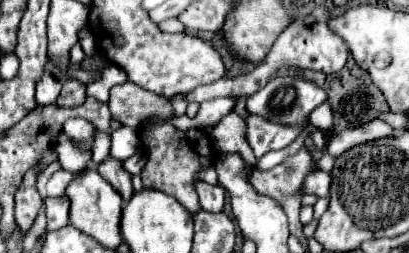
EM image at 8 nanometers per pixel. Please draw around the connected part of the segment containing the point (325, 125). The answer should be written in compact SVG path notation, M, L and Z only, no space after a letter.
M323 102L319 108L315 108L315 112L311 112L309 124L313 124L315 128L321 128L321 130L329 130L331 128L333 114L331 114L331 108L329 108L327 102Z

